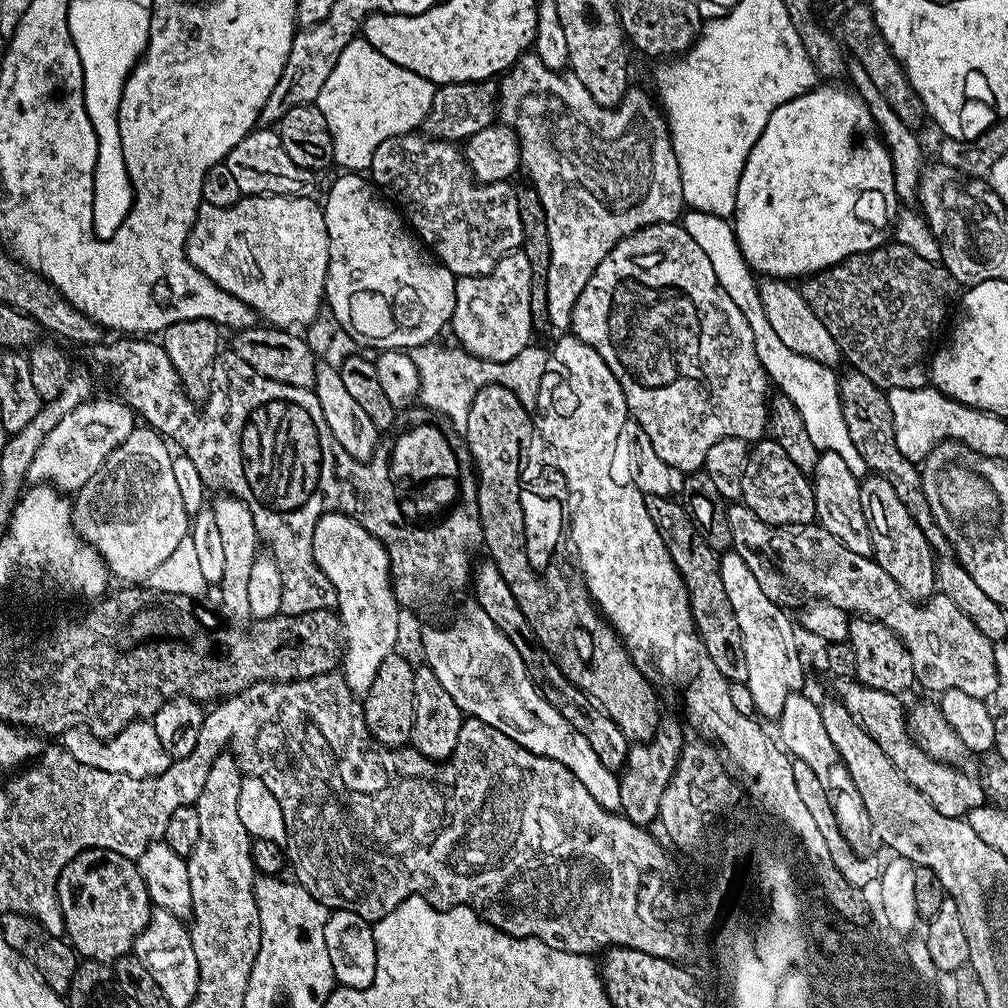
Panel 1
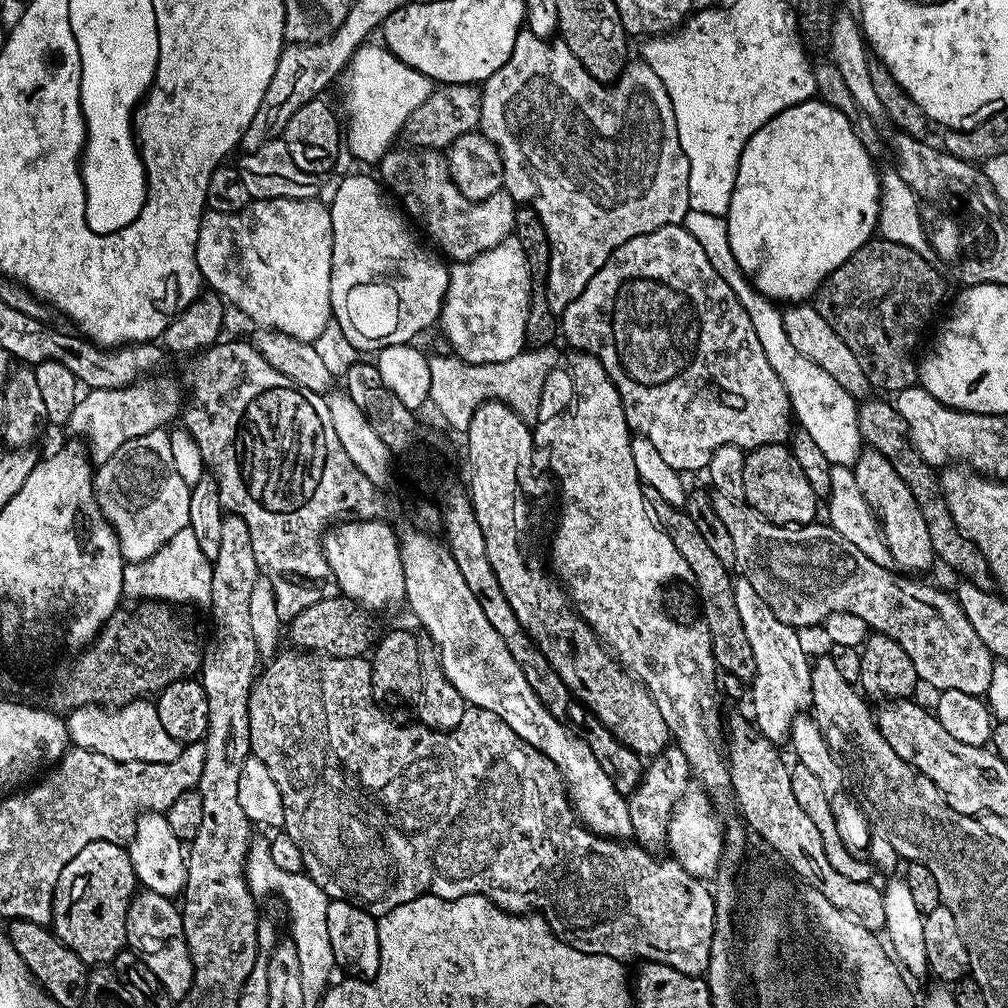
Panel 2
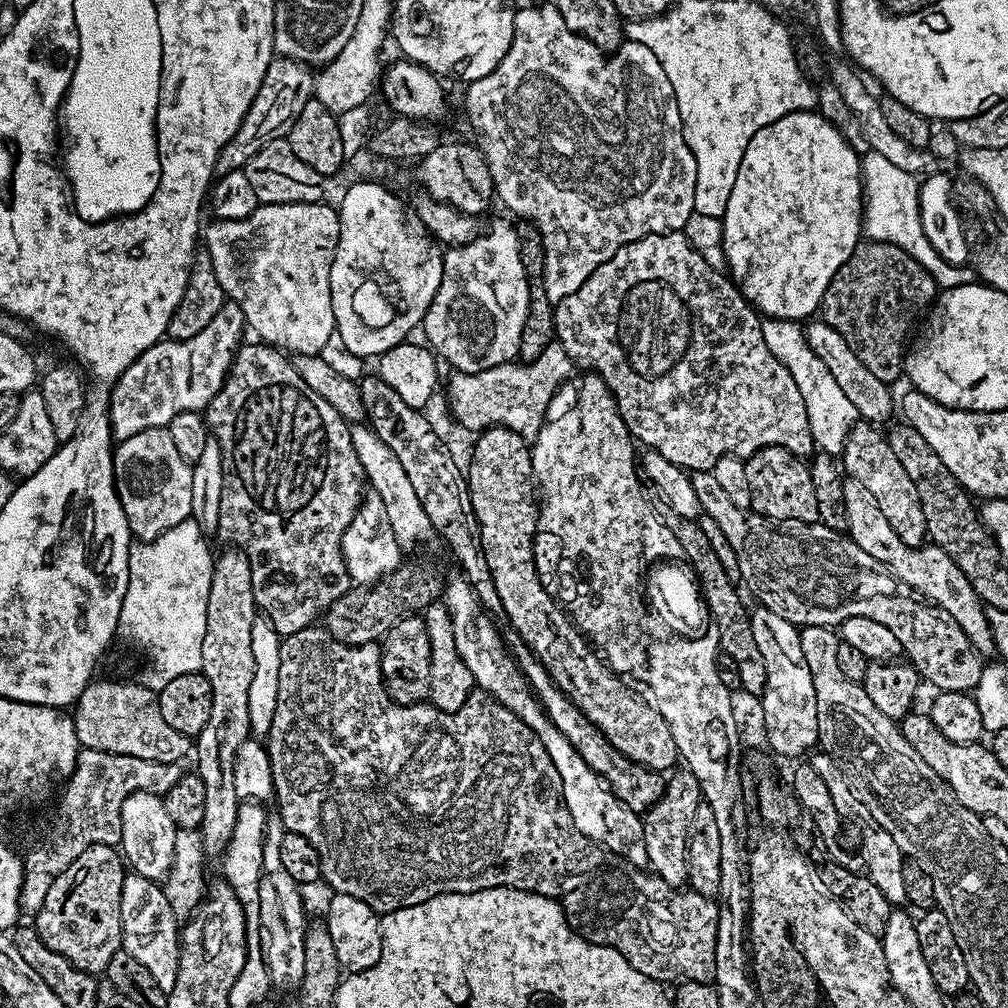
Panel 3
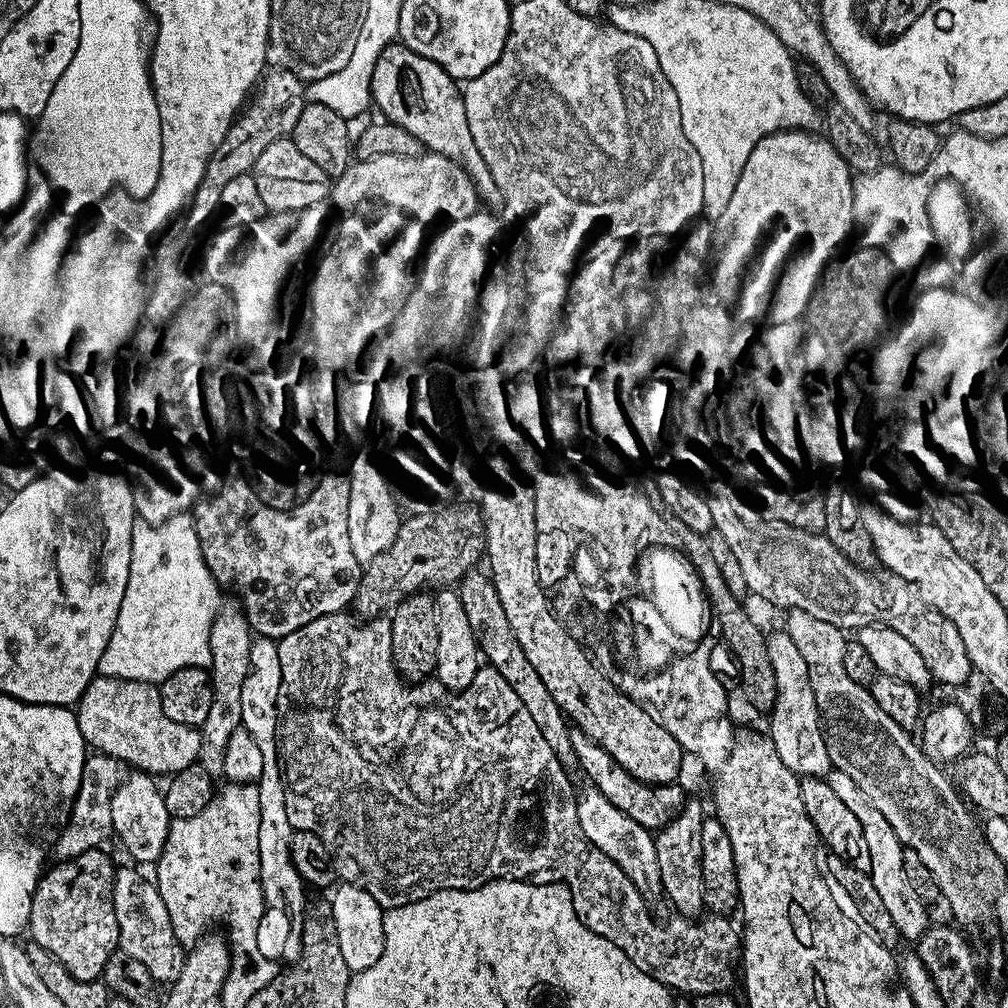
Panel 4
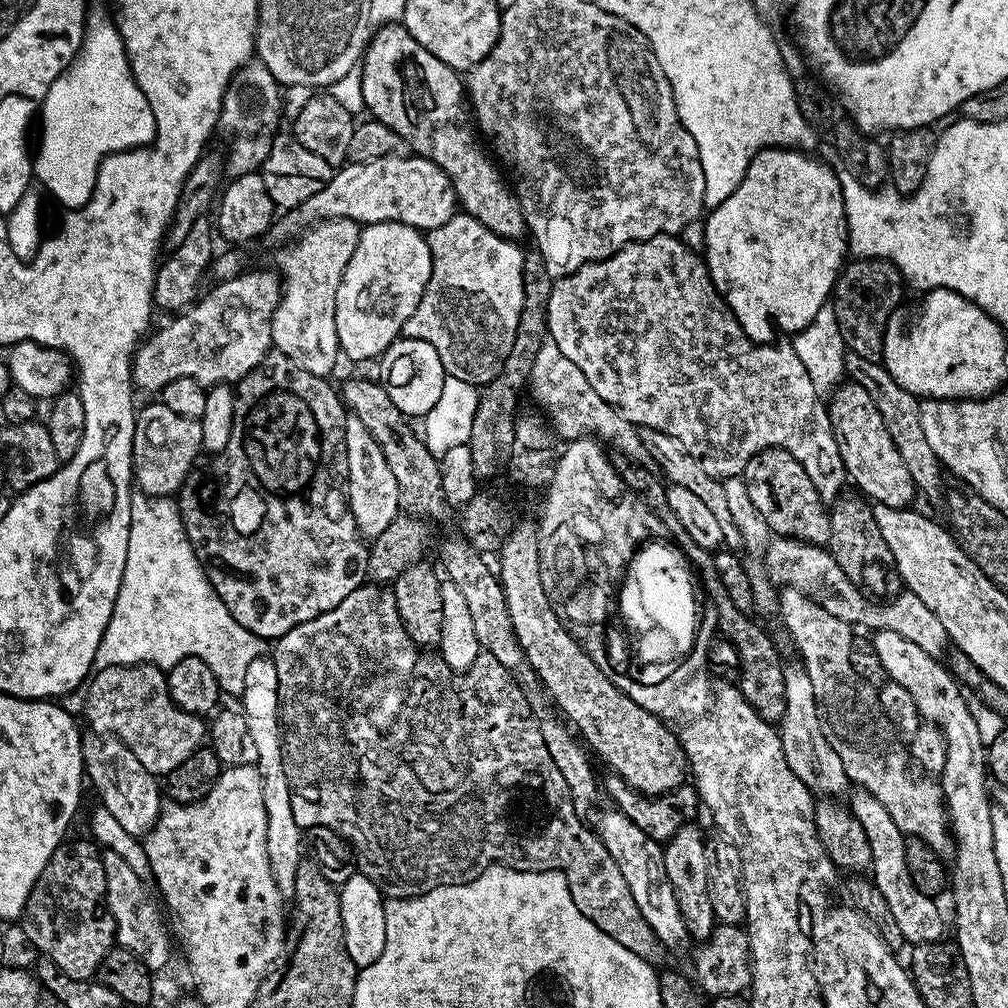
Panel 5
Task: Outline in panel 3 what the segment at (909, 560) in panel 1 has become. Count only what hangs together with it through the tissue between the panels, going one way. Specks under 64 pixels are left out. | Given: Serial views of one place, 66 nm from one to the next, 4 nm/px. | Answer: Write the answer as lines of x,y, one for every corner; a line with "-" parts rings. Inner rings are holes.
860,418
848,431
842,453
843,471
847,479
857,480
862,482
862,486
866,486
868,495
876,503
878,510
882,510
882,515
886,522
890,522
894,534
898,534
898,538
902,538
906,546
919,548
925,543
928,532
925,515
922,514
922,502
918,502
918,489
914,487
910,474
906,474
902,462
898,462
894,450
890,450
887,435
871,426
873,425
867,419

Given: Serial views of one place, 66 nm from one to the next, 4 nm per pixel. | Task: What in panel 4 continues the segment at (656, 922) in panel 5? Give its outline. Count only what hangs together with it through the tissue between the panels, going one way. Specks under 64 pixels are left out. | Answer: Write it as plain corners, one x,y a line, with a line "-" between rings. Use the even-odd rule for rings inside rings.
584,786
581,792
579,789
575,802
578,822
582,826
582,835
594,846
598,846
598,850
602,850
602,854
606,854
606,858
610,858
619,866
622,874
626,874
626,878
630,878
630,882
634,882
634,886
643,894
645,900
655,902
656,899
661,899
664,896
664,887
662,886
662,873
658,871
658,854
653,833
647,828
638,826
638,822
634,822
634,818
626,818
626,814
622,814
622,810
618,810
618,806
606,802
606,798
602,798
600,791
591,786

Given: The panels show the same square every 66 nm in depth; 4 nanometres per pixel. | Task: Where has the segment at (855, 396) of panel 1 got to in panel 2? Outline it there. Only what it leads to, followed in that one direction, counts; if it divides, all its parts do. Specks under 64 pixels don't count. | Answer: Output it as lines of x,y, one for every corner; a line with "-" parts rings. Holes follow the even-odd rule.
868,398
863,401
856,409
856,421
860,431
861,441
865,445
878,450
898,470
902,482
910,488
910,494
918,502
922,510
922,516
927,522
927,530
930,535
931,548
933,555
940,559
950,568
960,572
965,581
972,582
976,587
991,591
994,586
992,574
989,570
985,556
981,554
972,540
961,534
952,522
952,515
946,506
943,496
940,495
940,482
933,465
924,461
923,455
913,446
908,431
908,425
900,417
900,412
895,403
884,400
872,400

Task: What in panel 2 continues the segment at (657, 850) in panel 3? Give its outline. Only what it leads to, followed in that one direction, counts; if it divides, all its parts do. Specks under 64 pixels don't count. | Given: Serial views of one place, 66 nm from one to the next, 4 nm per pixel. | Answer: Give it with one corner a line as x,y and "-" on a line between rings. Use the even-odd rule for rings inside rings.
675,744
669,745
659,756
651,757
650,763
645,767
644,777
640,784
627,797
630,810
630,824
635,843
649,850
663,849
668,842
668,823
676,804
689,791
688,779
693,779
691,766
687,762
682,750

